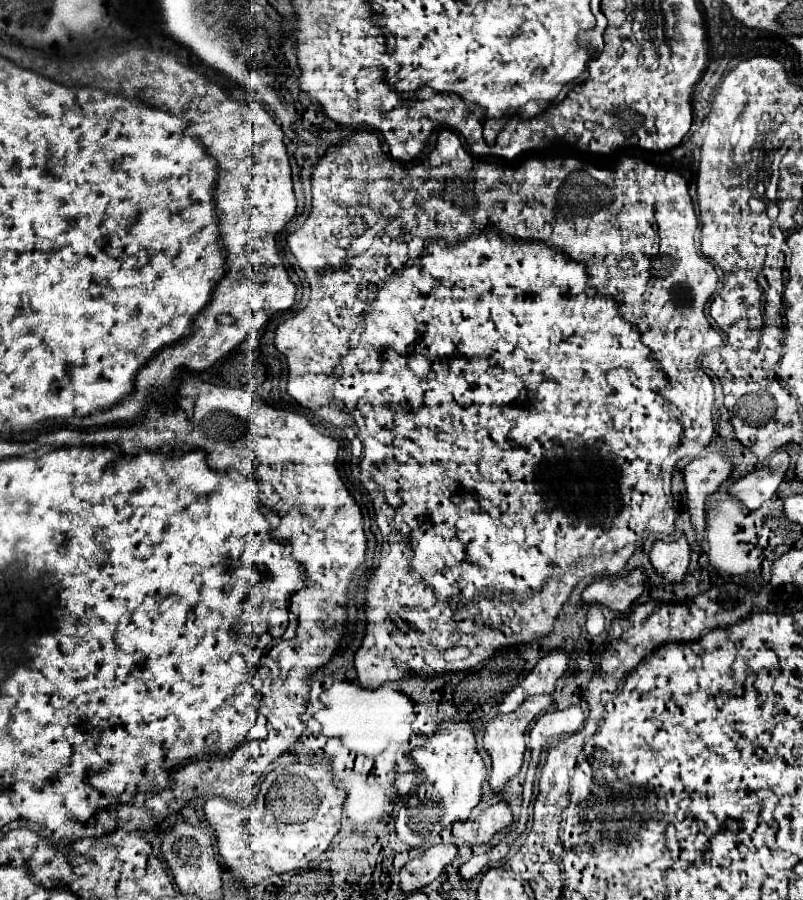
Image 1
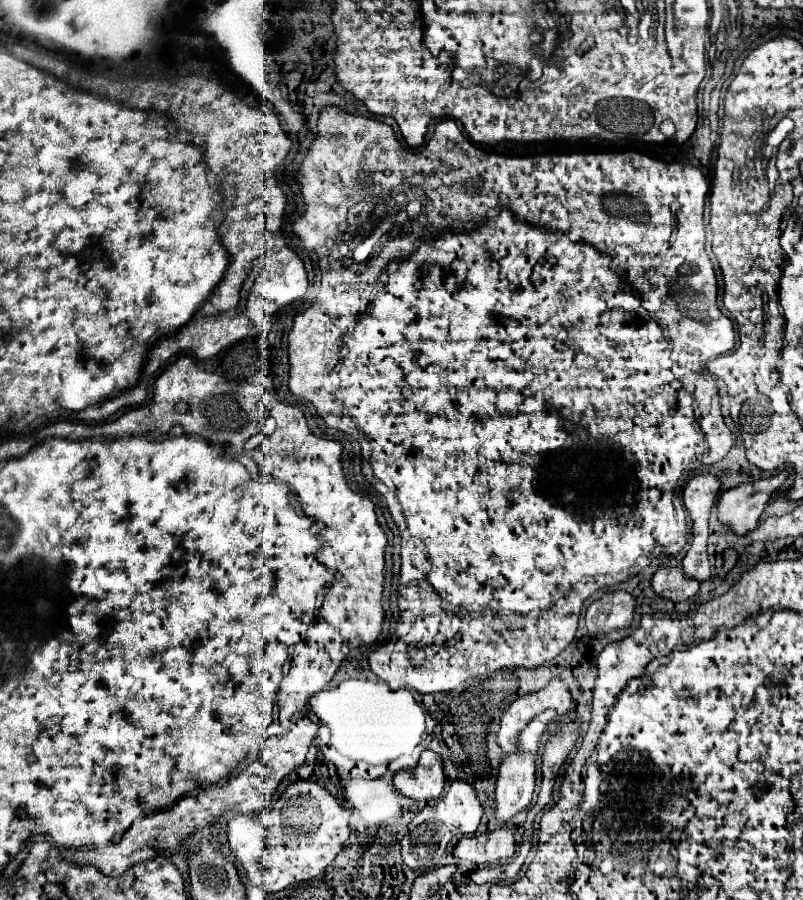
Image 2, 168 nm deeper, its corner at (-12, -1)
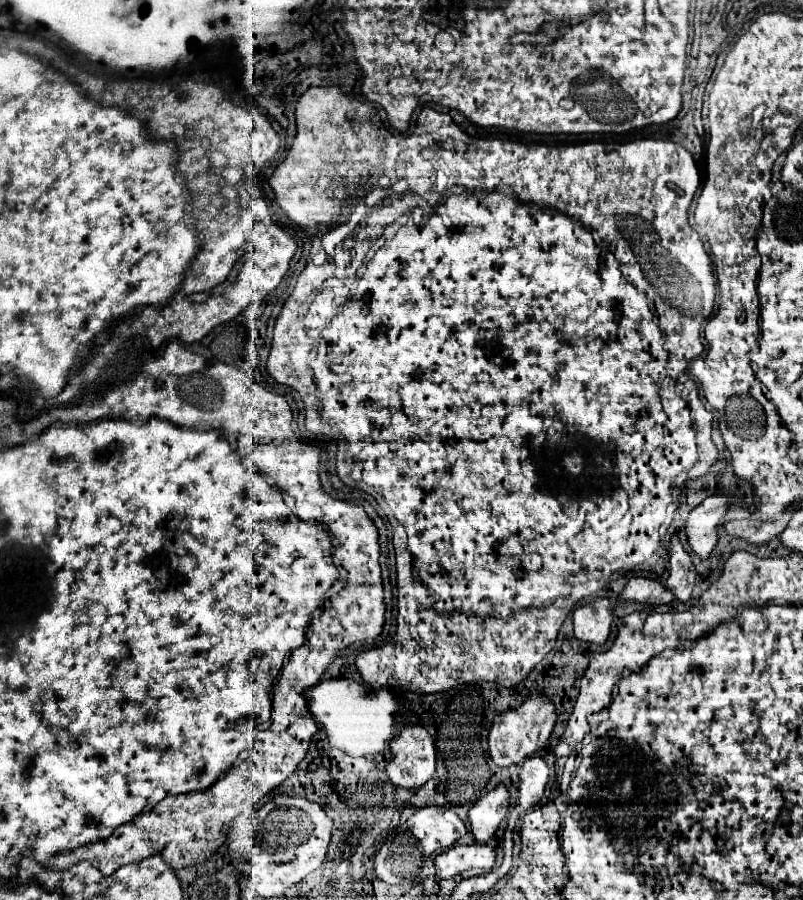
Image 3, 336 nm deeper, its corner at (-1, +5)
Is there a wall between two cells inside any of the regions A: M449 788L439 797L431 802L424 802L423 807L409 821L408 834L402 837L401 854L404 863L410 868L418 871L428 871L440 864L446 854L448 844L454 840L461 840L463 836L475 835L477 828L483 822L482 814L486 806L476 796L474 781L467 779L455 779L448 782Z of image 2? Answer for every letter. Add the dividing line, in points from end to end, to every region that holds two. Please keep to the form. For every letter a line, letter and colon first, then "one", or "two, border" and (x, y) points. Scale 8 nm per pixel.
A: one

